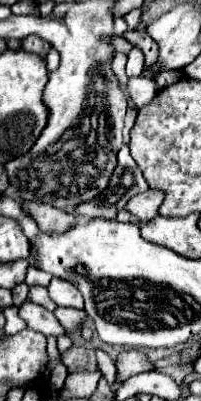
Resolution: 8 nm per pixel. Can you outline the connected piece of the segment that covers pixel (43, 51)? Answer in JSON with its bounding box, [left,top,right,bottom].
[21,36,51,56]

